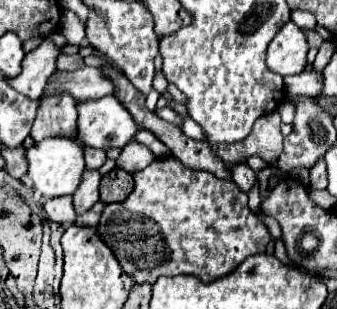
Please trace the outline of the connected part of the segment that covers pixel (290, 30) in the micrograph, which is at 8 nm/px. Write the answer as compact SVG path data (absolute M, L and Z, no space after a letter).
M285 23L267 49L267 65L273 73L283 77L297 75L307 65L307 39L305 33L293 23Z

